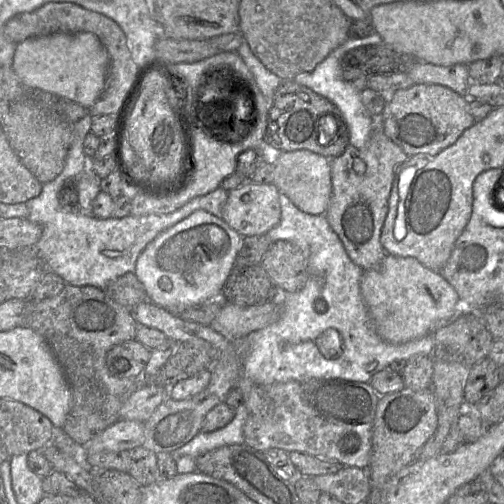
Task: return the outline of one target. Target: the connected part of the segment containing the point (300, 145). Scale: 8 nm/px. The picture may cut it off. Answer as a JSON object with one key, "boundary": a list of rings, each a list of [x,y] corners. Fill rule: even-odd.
{"boundary":[[[284,80],[277,88],[268,112],[264,139],[278,152],[310,150],[328,159],[340,156],[349,145],[348,129],[336,105],[294,80]],[[330,117],[334,121],[327,126]]]}

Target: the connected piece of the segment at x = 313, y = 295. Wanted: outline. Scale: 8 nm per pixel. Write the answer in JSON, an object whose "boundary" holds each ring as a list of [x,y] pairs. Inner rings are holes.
{"boundary":[[[279,193],[279,202],[280,222],[266,235],[272,243],[279,240],[290,241],[307,251],[309,277],[301,290],[281,292],[282,314],[275,323],[253,331],[246,337],[234,338],[238,339],[233,345],[242,360],[242,377],[262,387],[273,383],[322,378],[369,383],[376,373],[388,368],[395,360],[407,360],[414,355],[431,356],[434,346],[433,333],[402,344],[385,342],[377,335],[360,291],[364,270],[350,259],[340,238],[330,227],[325,214],[312,215],[301,211],[284,193]],[[328,330],[337,330],[342,338],[341,348],[335,353],[324,353],[318,346],[318,338]]]}

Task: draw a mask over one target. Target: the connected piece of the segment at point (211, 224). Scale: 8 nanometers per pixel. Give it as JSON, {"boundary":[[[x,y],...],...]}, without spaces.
{"boundary":[[[196,210],[159,233],[139,255],[133,273],[144,286],[151,303],[170,312],[181,311],[220,297],[242,238],[222,218]]]}

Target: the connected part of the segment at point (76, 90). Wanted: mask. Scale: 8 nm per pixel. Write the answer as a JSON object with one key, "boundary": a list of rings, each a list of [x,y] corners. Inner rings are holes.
{"boundary":[[[55,33],[19,43],[11,68],[27,88],[50,92],[91,109],[105,89],[109,55],[93,33]]]}

